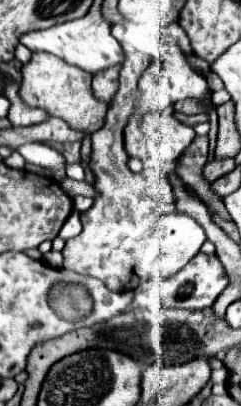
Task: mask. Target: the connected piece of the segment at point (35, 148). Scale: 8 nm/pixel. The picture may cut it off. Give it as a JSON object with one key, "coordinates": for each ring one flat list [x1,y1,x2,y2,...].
{"coordinates":[[25,143,17,147,17,151,31,165,37,165,43,169,61,169,61,177,55,177,55,181,65,179,65,159,57,149,49,145,41,145,41,143]]}

